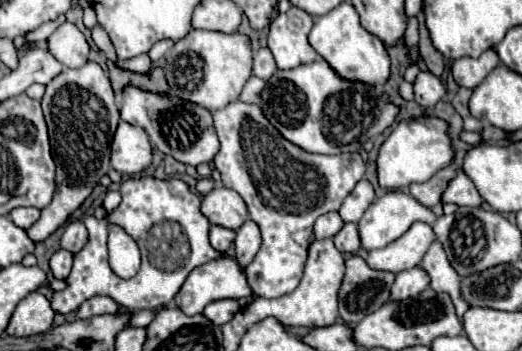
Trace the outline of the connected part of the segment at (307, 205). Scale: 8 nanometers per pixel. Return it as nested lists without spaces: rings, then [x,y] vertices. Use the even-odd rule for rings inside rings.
[[[235,100],[211,114],[221,142],[213,166],[221,172],[223,186],[239,192],[245,200],[251,220],[263,234],[261,250],[247,266],[247,282],[255,296],[285,296],[297,288],[303,276],[315,218],[343,204],[353,186],[365,176],[365,162],[357,152],[337,156],[305,152],[279,134],[259,104]]]

